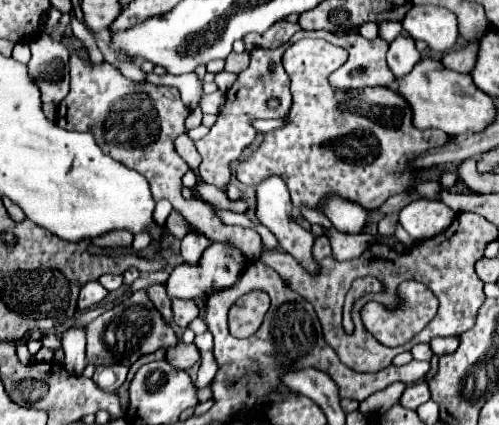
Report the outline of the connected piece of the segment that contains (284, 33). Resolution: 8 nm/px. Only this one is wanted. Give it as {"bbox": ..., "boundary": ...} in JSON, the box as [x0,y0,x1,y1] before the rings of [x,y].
{"bbox":[243,21,300,53],"boundary":[[[277,21],[275,25],[271,25],[265,33],[249,33],[243,37],[245,43],[245,51],[251,53],[251,49],[261,47],[261,49],[277,49],[279,45],[287,43],[300,27],[297,23],[289,23],[289,21]]]}

